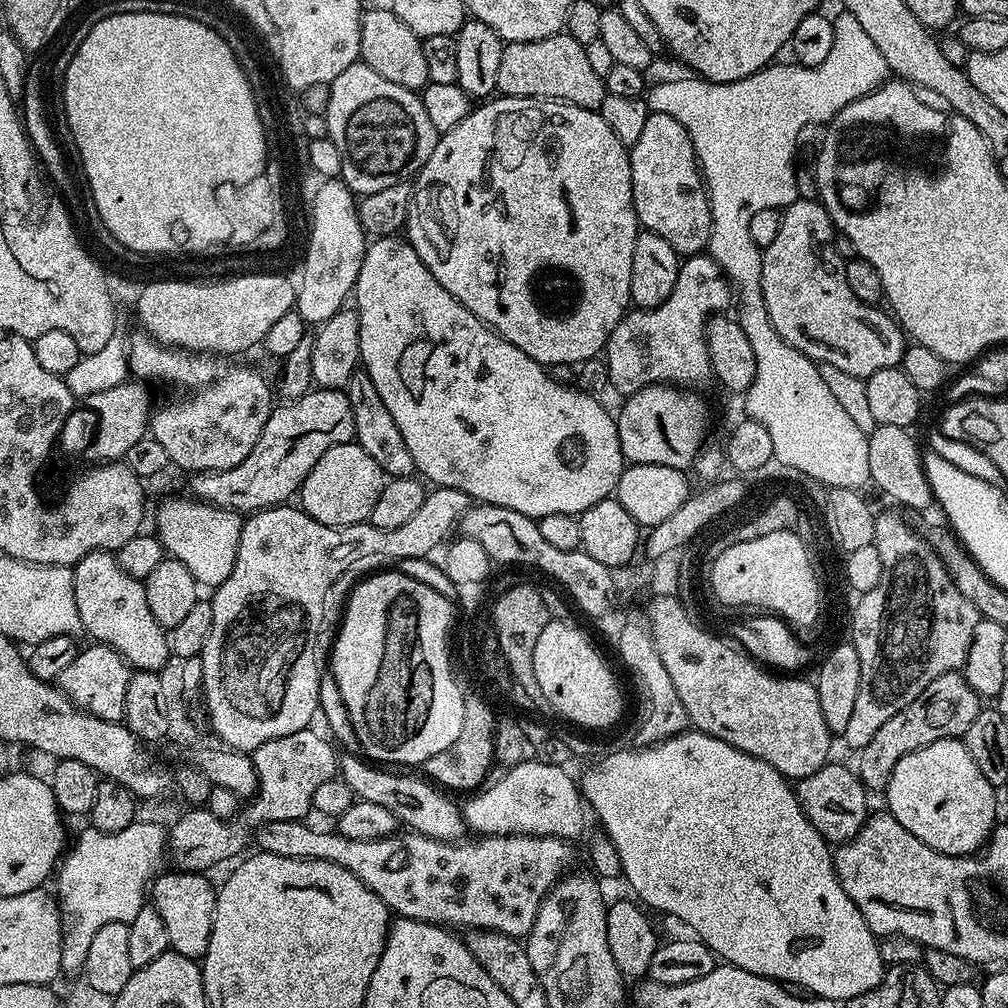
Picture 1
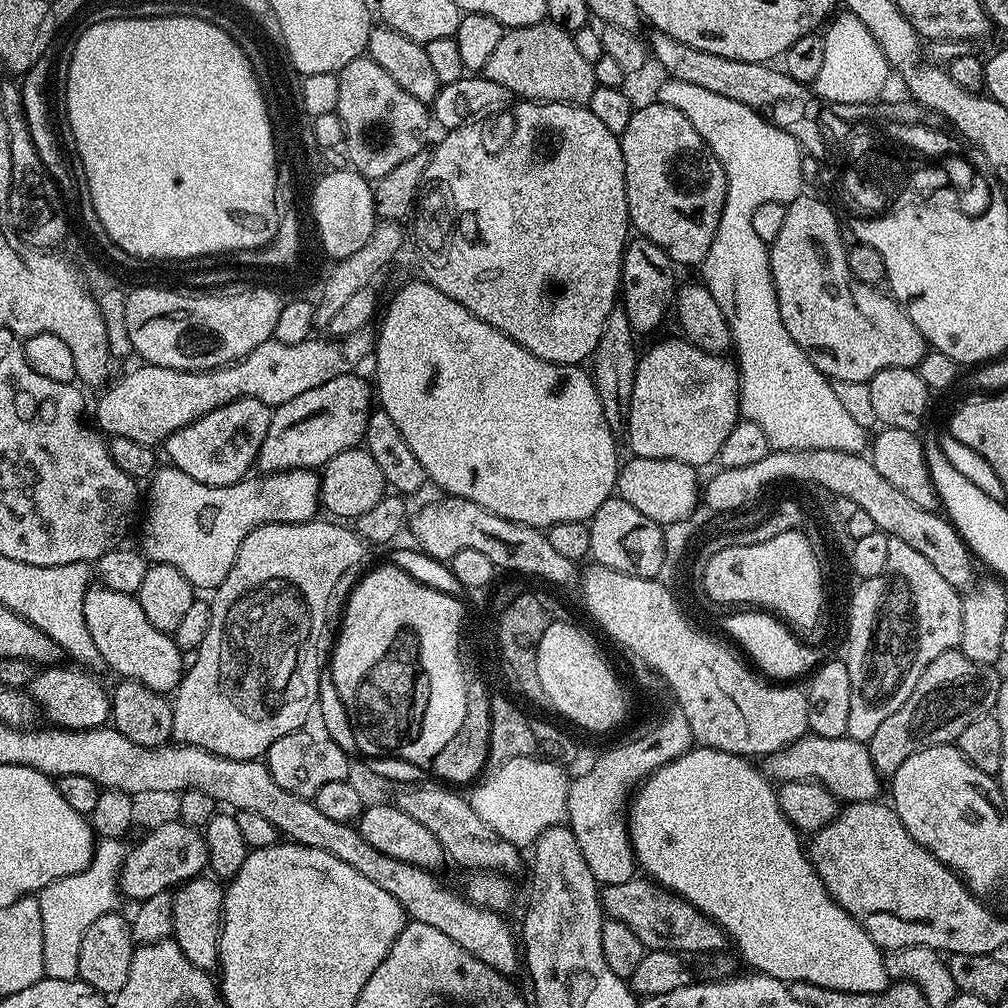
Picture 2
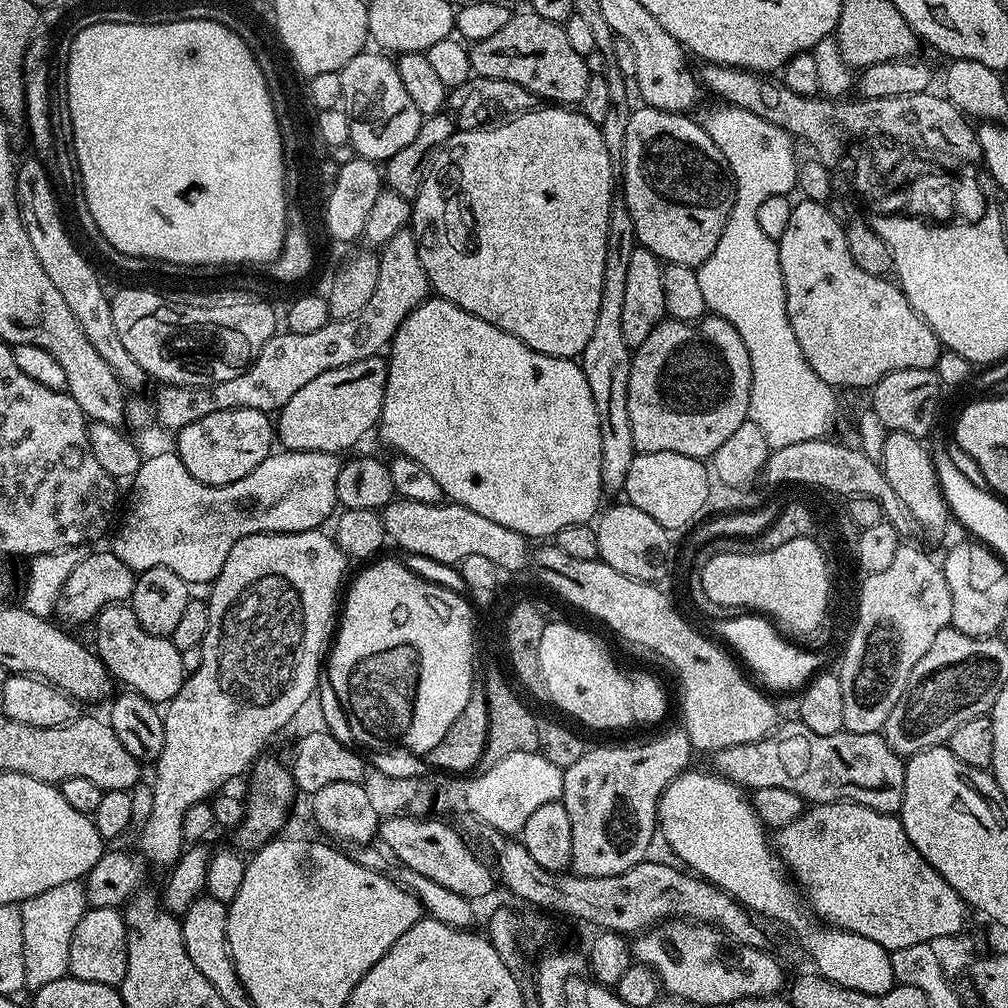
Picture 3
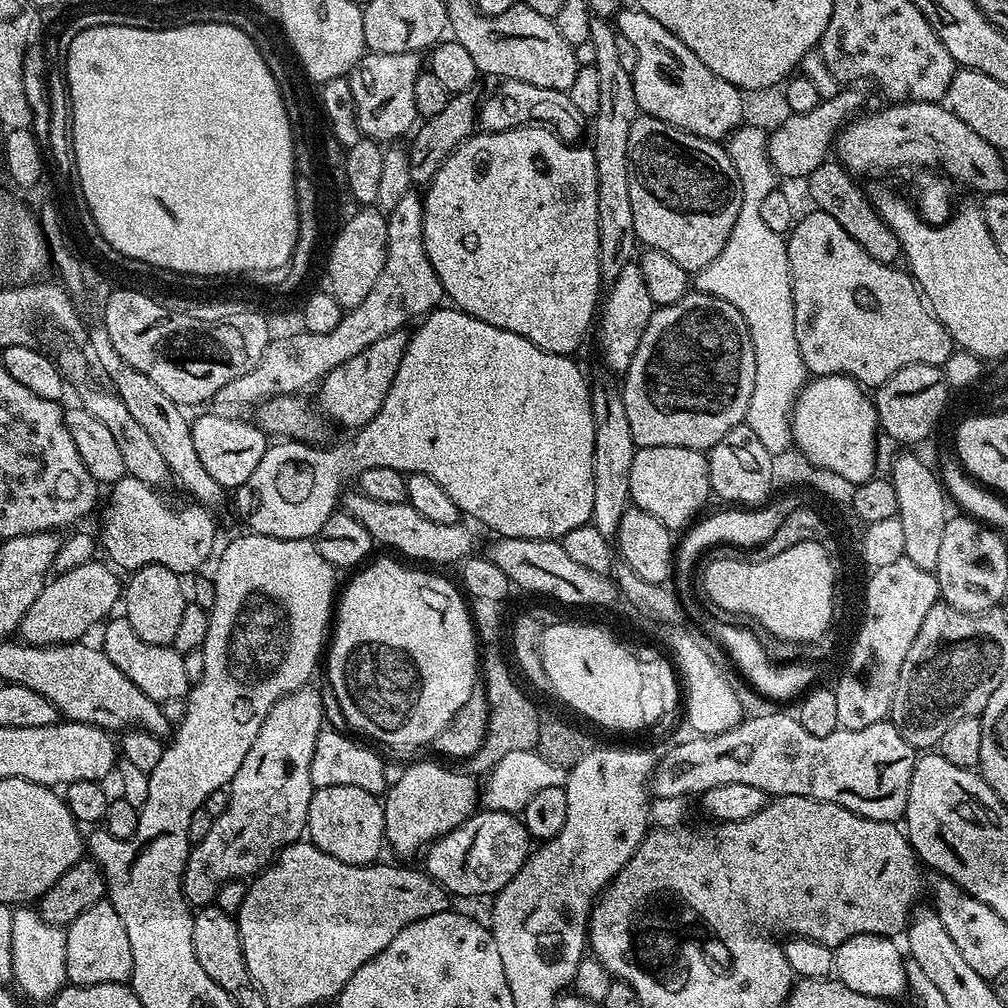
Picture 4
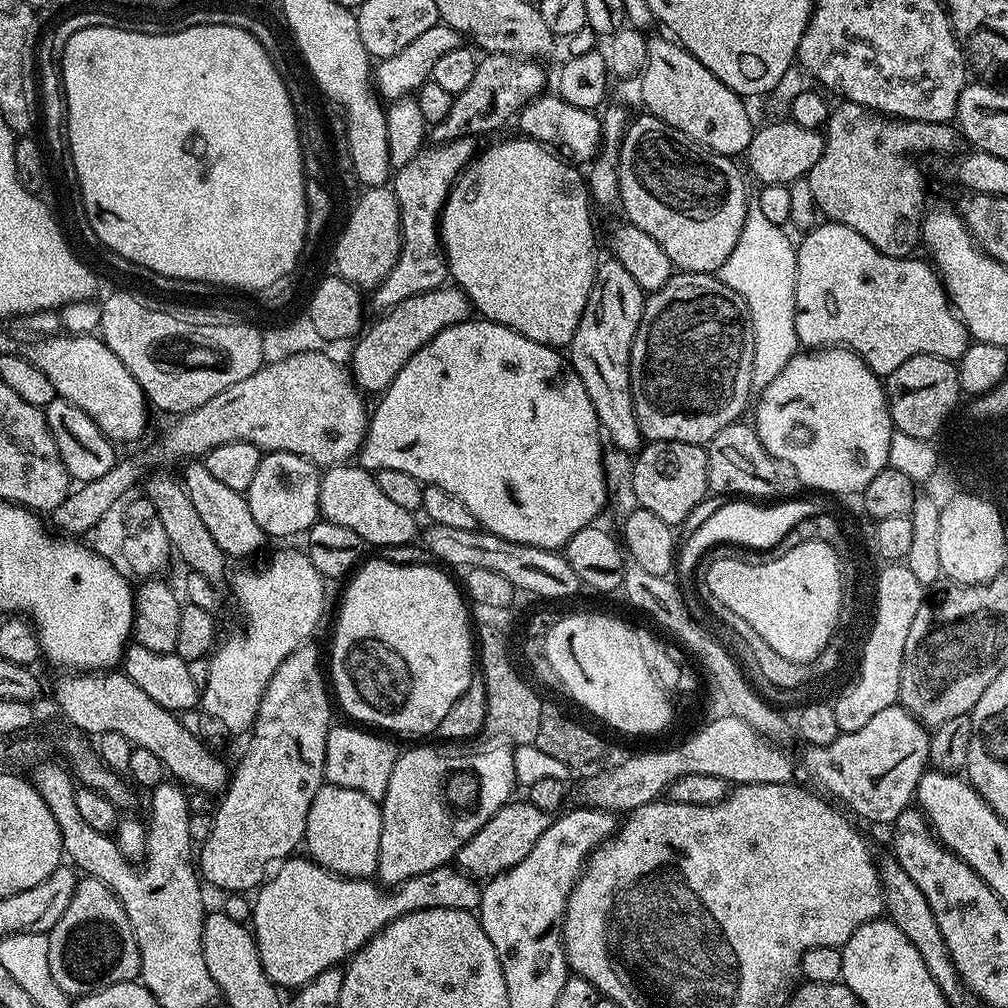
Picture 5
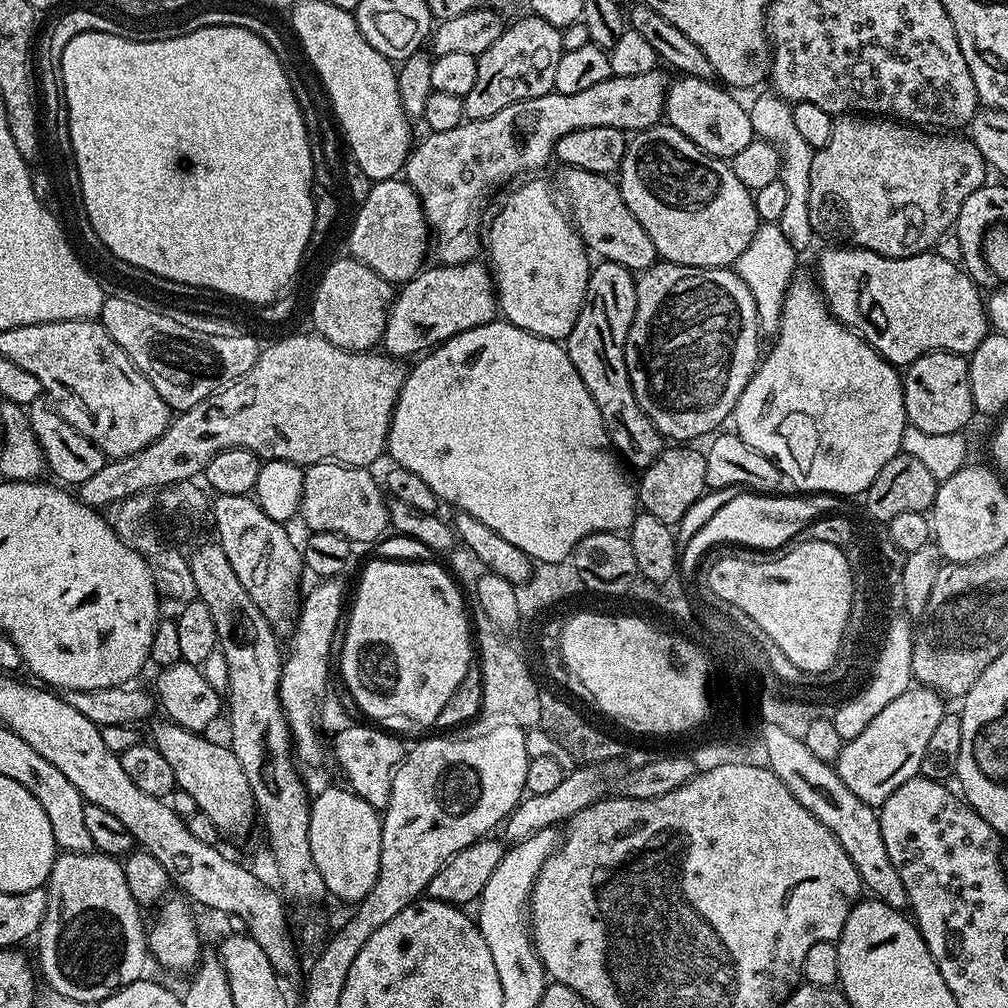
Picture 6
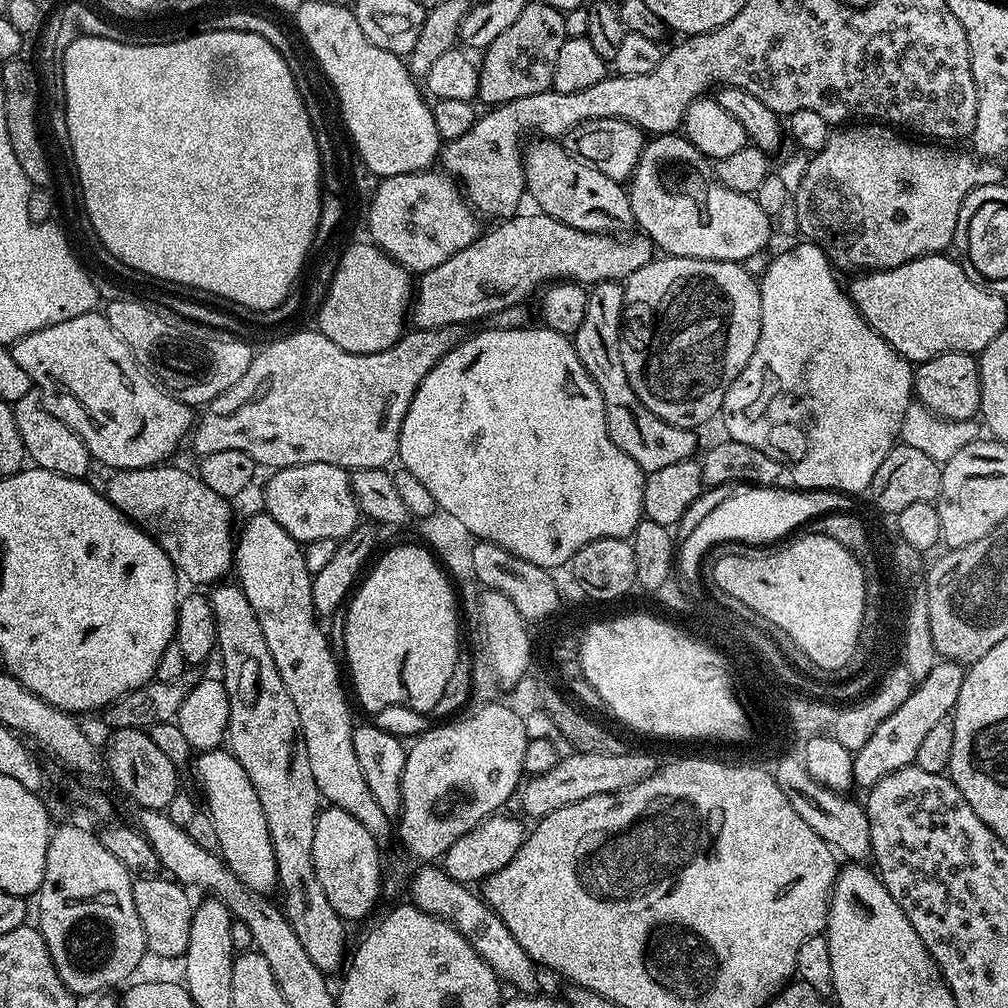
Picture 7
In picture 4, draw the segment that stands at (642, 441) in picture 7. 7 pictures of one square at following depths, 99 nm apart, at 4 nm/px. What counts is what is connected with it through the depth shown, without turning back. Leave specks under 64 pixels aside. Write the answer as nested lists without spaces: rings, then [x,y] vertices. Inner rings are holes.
[[[633,262],[623,268],[622,274],[607,289],[598,308],[598,332],[600,328],[600,348],[604,351],[604,360],[608,368],[617,374],[628,371],[630,362],[638,350],[638,342],[642,342],[642,334],[646,334],[646,326],[650,322],[654,305],[650,298],[650,290],[646,290],[646,278],[642,278],[639,263]]]

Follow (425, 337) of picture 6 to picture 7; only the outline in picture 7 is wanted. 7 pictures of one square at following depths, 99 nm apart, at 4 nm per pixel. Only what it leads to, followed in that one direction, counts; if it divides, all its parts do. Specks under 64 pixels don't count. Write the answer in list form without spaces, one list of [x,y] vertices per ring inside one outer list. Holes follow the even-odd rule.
[[[517,214],[510,220],[499,221],[495,226],[483,233],[470,246],[466,246],[466,250],[458,250],[458,254],[454,254],[454,258],[446,258],[446,262],[442,262],[442,266],[434,266],[434,270],[423,273],[419,277],[418,283],[414,288],[414,299],[410,305],[410,320],[415,323],[415,327],[419,328],[454,328],[457,326],[465,326],[464,324],[472,324],[475,320],[487,321],[494,314],[502,310],[524,302],[524,299],[537,290],[543,289],[549,282],[575,282],[585,286],[601,284],[607,280],[615,280],[623,282],[628,279],[630,274],[634,274],[634,270],[642,270],[642,266],[646,266],[654,259],[654,245],[647,236],[643,234],[629,235],[627,238],[617,238],[616,236],[603,236],[602,234],[594,234],[593,232],[583,232],[582,230],[574,230],[574,226],[566,226],[562,222],[558,222],[554,218],[543,214],[535,214],[536,216],[523,216]]]

